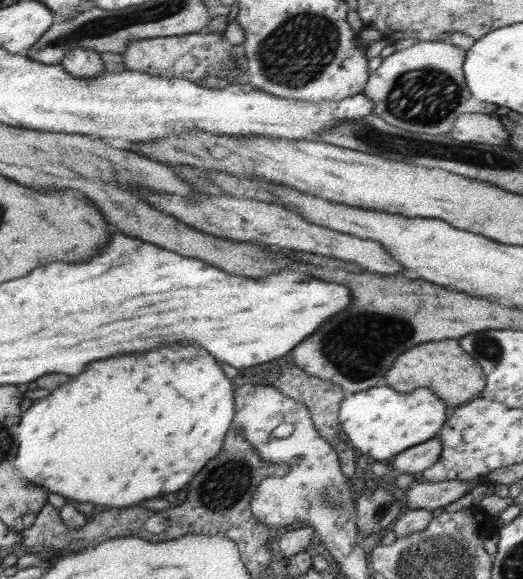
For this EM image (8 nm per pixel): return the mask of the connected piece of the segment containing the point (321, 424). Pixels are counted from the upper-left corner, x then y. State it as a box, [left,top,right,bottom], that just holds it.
[274,364,361,479]

